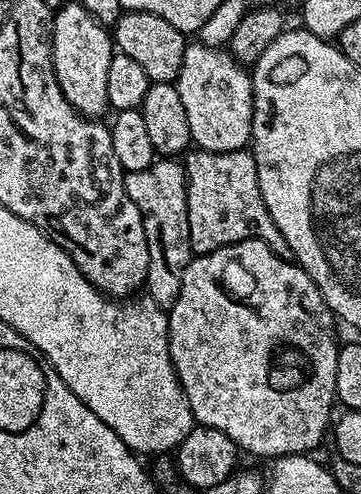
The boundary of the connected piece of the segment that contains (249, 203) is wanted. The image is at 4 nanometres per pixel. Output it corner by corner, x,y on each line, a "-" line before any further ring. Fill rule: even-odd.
194,150
185,157
184,167
191,253
214,252
217,248
241,240
265,240
266,245
280,258
291,259
288,242
284,242
280,230
276,230
276,222
272,222
268,206
264,206
264,194
260,194
260,178
256,174
253,151

